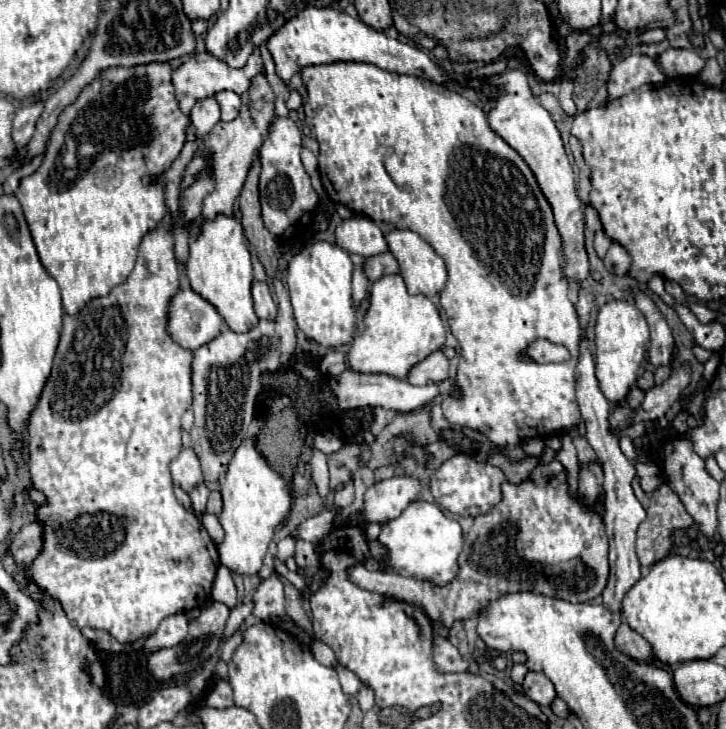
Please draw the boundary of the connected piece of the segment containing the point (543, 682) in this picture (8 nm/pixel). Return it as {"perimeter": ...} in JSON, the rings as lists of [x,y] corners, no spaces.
{"perimeter":[[[535,671],[527,673],[523,681],[523,691],[531,701],[539,703],[541,707],[549,707],[557,697],[555,685],[543,673],[535,673]]]}

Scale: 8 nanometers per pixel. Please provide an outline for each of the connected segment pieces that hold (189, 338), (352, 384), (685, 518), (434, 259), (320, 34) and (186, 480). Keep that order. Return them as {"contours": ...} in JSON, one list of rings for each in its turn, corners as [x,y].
{"contours":[[[[179,289],[169,301],[167,333],[183,349],[195,351],[215,339],[223,327],[217,309],[191,289]]],[[[345,369],[341,375],[331,377],[329,385],[339,399],[341,409],[355,409],[355,407],[383,407],[389,411],[413,411],[425,403],[429,403],[439,393],[439,383],[429,383],[423,387],[409,385],[399,381],[391,375],[373,375],[373,373],[359,373],[353,369]]],[[[665,483],[659,485],[651,495],[647,519],[637,529],[637,557],[639,557],[641,567],[649,567],[655,561],[665,559],[669,555],[669,551],[673,549],[673,533],[677,529],[689,529],[691,525],[693,525],[693,517],[687,513],[681,499]]],[[[393,229],[385,235],[387,247],[399,263],[399,273],[405,279],[411,295],[437,295],[447,281],[443,259],[413,231]]],[[[307,7],[305,11],[297,13],[293,19],[285,21],[269,39],[267,49],[273,55],[277,75],[283,83],[289,83],[295,73],[299,73],[305,65],[321,65],[321,63],[335,63],[335,61],[361,61],[377,65],[385,71],[393,73],[407,73],[407,75],[421,75],[435,83],[445,83],[449,75],[433,63],[429,55],[425,55],[419,47],[401,43],[397,39],[387,37],[383,31],[375,31],[367,23],[357,17],[345,15],[345,11],[335,11],[333,7]]],[[[191,447],[181,449],[181,453],[171,461],[169,469],[171,469],[173,483],[179,485],[183,491],[189,491],[197,483],[203,481],[199,459],[197,459],[197,455],[195,455],[195,451]]]]}

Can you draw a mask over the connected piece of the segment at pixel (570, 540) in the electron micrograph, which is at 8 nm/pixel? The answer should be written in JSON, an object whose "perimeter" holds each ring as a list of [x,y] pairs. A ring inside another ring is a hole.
{"perimeter":[[[561,471],[559,475],[549,477],[547,485],[537,485],[531,477],[527,477],[519,485],[505,483],[501,503],[497,507],[493,507],[491,513],[475,517],[475,523],[469,529],[463,551],[459,555],[459,567],[461,567],[459,575],[445,587],[433,587],[431,583],[393,575],[389,571],[371,573],[361,563],[353,565],[347,571],[347,575],[349,575],[349,581],[353,585],[357,585],[359,589],[365,589],[371,593],[381,593],[387,597],[393,595],[399,601],[419,605],[429,615],[431,621],[439,621],[443,627],[449,629],[453,625],[453,621],[469,619],[473,615],[477,615],[481,609],[485,609],[489,601],[493,601],[505,593],[513,593],[513,591],[535,591],[535,593],[543,593],[549,597],[553,595],[553,597],[559,597],[559,599],[565,599],[571,603],[577,603],[577,601],[585,603],[589,599],[595,599],[603,593],[605,583],[609,579],[607,553],[609,553],[609,539],[605,533],[605,521],[593,507],[583,505],[581,499],[577,499],[569,493],[567,471]],[[503,561],[519,565],[521,569],[503,573]]]}

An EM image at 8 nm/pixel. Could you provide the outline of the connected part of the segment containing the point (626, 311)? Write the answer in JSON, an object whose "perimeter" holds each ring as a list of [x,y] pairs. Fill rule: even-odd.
{"perimeter":[[[633,299],[609,301],[599,309],[595,323],[595,343],[597,343],[595,375],[599,387],[609,401],[623,401],[629,387],[633,387],[637,381],[639,369],[649,347],[649,325]]]}

